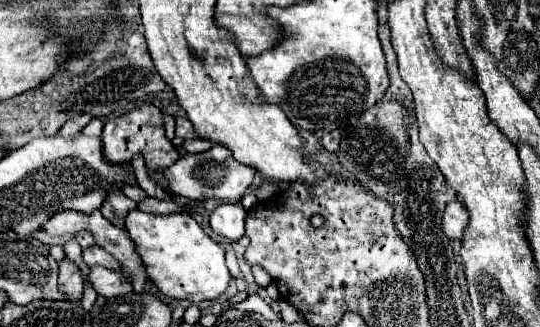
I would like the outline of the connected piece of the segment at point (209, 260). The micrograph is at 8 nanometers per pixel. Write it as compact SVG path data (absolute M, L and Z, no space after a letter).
M130 210L124 220L124 230L142 258L148 278L164 296L196 304L202 300L214 300L226 292L230 284L230 272L224 264L224 250L200 228L190 214L180 212L156 216L142 210Z

